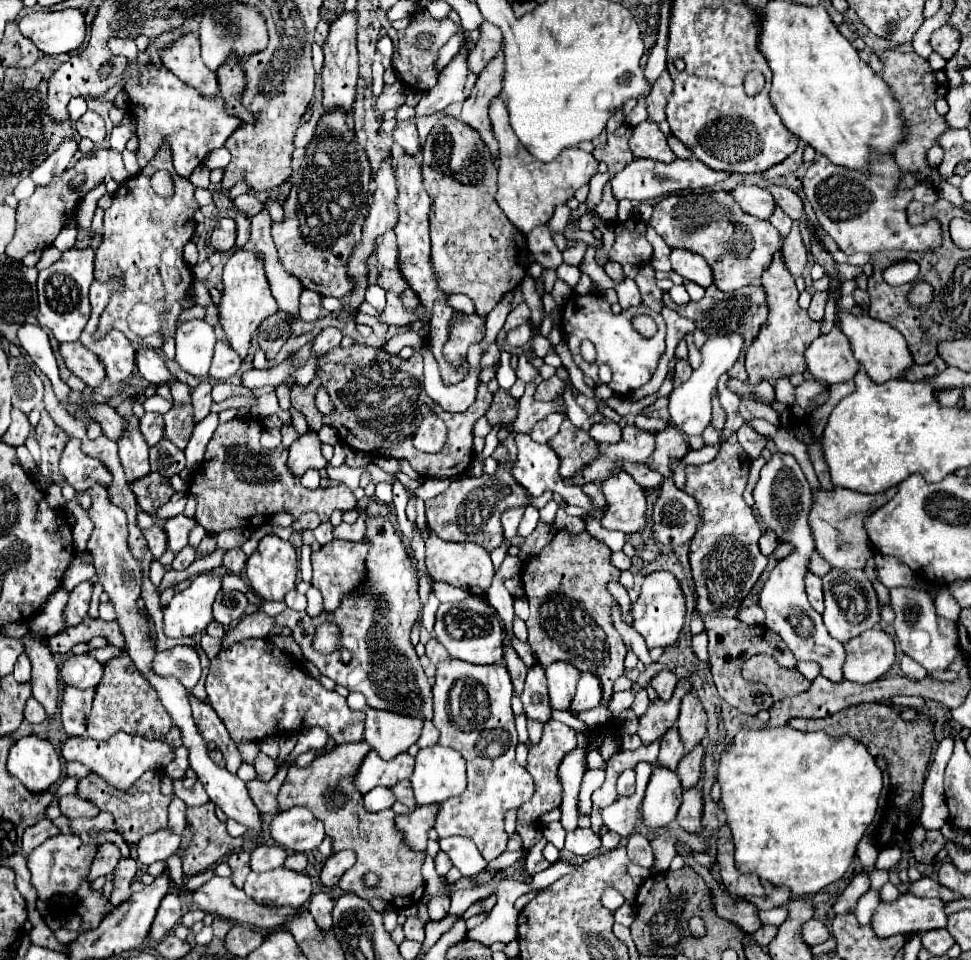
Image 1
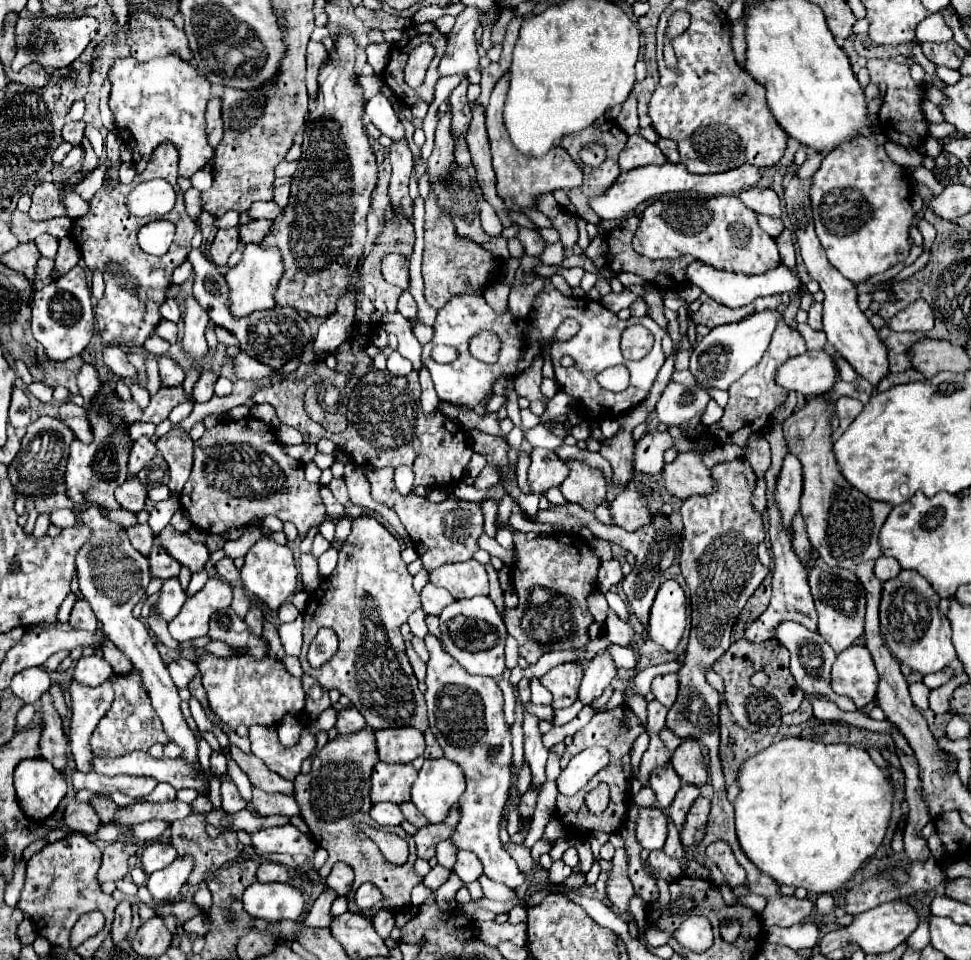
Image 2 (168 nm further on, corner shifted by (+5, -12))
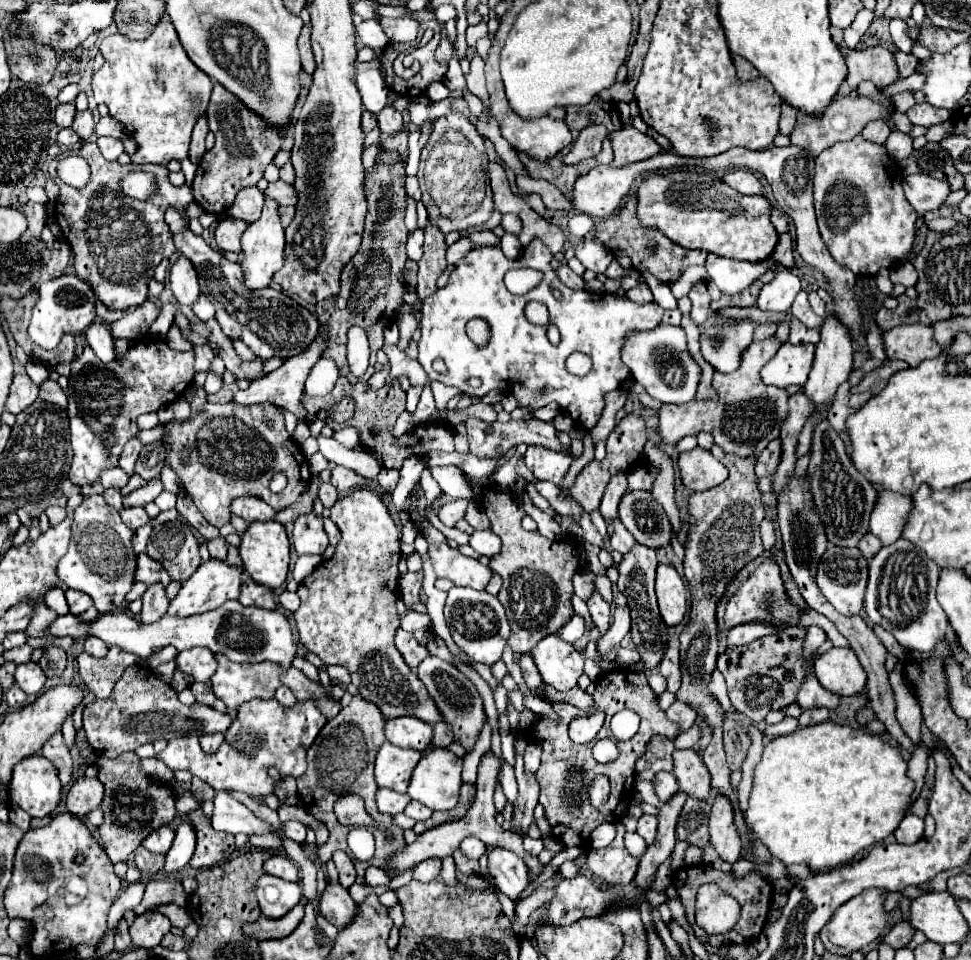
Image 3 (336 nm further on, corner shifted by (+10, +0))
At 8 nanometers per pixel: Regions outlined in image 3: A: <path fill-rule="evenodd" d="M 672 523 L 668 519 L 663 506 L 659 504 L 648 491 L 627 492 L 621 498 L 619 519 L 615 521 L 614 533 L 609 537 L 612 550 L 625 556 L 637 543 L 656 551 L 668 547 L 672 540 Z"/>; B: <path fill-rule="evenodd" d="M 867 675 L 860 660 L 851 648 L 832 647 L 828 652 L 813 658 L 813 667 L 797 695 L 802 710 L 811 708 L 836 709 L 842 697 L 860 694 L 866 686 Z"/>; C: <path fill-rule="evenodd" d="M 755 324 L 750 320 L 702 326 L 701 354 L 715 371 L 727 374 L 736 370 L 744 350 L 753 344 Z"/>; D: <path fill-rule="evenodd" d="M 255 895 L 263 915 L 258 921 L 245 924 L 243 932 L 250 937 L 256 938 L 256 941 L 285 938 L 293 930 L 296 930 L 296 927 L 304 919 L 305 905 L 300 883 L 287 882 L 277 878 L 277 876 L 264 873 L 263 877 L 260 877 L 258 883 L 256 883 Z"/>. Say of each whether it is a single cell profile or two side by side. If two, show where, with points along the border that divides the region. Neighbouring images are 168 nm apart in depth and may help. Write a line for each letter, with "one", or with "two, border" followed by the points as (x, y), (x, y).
A: two, border (618, 520), (627, 531), (637, 542)
B: two, border (812, 670), (814, 677), (826, 689), (841, 697)
C: one
D: two, border (302, 902), (298, 902), (284, 915), (276, 919), (262, 915)

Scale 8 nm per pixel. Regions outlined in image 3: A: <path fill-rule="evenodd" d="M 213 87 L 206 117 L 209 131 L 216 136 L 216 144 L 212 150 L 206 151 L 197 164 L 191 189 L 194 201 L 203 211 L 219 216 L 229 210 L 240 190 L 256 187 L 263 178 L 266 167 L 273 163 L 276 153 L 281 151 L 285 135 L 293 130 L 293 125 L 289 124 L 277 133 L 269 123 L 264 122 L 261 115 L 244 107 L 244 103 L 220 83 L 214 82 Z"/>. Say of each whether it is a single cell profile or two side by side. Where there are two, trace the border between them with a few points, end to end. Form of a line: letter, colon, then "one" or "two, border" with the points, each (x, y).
A: one

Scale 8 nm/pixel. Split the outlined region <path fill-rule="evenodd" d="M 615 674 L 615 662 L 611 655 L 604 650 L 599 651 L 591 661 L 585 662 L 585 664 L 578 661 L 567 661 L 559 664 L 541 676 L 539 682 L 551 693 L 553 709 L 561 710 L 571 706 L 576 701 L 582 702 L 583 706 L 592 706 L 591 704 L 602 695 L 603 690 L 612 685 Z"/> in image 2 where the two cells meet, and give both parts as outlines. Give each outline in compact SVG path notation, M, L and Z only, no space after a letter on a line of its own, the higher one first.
M599 651L598 654L585 662L584 675L578 688L578 701L583 706L592 706L602 694L603 690L615 678L616 666L613 658L608 652Z
M567 661L539 678L541 685L552 695L552 707L561 710L578 701L578 688L584 675L585 664L578 661Z

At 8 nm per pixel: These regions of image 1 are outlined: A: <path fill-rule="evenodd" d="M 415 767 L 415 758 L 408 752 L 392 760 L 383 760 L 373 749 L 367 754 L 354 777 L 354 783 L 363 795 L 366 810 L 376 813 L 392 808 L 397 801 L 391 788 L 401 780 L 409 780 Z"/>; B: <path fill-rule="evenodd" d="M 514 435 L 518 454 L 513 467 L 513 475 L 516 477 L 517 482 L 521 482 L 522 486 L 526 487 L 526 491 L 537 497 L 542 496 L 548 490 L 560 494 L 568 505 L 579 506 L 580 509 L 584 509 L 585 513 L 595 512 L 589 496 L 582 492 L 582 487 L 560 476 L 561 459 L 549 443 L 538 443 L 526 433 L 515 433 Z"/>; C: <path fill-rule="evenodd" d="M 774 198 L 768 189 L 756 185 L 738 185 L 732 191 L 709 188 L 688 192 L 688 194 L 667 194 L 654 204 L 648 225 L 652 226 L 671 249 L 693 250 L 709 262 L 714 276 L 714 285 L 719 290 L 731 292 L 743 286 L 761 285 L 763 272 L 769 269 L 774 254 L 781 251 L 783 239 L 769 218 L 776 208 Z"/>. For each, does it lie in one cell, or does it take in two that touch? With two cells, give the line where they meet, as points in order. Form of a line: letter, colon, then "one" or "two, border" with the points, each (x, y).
A: two, border (390, 789), (384, 785), (378, 785), (362, 794)
B: one
C: two, border (731, 191), (732, 197), (745, 211), (768, 221)

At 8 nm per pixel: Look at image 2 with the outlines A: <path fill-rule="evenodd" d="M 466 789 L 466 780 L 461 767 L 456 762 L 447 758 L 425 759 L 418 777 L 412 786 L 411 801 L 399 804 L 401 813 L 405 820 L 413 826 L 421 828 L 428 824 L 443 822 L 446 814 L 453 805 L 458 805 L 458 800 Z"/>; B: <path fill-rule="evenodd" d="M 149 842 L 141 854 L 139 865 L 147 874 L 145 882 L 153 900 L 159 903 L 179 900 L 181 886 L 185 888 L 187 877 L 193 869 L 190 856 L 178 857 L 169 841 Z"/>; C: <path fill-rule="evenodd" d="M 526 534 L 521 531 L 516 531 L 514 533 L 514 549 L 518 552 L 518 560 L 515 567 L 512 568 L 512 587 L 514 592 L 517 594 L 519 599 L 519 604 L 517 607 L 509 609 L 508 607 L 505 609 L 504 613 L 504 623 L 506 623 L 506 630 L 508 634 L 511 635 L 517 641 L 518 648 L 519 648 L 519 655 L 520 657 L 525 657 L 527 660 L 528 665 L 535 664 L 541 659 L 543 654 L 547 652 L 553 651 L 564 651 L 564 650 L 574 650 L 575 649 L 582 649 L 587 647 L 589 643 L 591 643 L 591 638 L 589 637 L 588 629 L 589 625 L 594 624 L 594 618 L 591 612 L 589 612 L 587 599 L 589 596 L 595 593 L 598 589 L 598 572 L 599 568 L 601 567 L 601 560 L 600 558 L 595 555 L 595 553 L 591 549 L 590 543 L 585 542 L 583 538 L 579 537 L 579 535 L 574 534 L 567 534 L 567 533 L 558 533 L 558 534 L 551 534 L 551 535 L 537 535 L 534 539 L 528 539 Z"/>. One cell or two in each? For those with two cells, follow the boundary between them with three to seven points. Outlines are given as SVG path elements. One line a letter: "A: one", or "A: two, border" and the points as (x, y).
A: two, border (412, 800), (416, 809), (430, 823)
B: two, border (178, 857), (169, 865), (147, 875)
C: one

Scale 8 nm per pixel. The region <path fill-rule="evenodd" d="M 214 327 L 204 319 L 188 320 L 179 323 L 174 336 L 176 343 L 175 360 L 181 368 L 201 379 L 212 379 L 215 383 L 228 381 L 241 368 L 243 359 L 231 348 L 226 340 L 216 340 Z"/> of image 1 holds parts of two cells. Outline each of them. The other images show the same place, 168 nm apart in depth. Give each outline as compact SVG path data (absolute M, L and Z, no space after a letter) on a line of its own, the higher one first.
M204 319L179 323L174 336L175 360L181 368L201 379L209 377L217 341L214 327Z
M217 340L208 378L215 383L228 381L231 376L234 376L239 371L242 362L242 357L236 350L231 348L228 341Z

